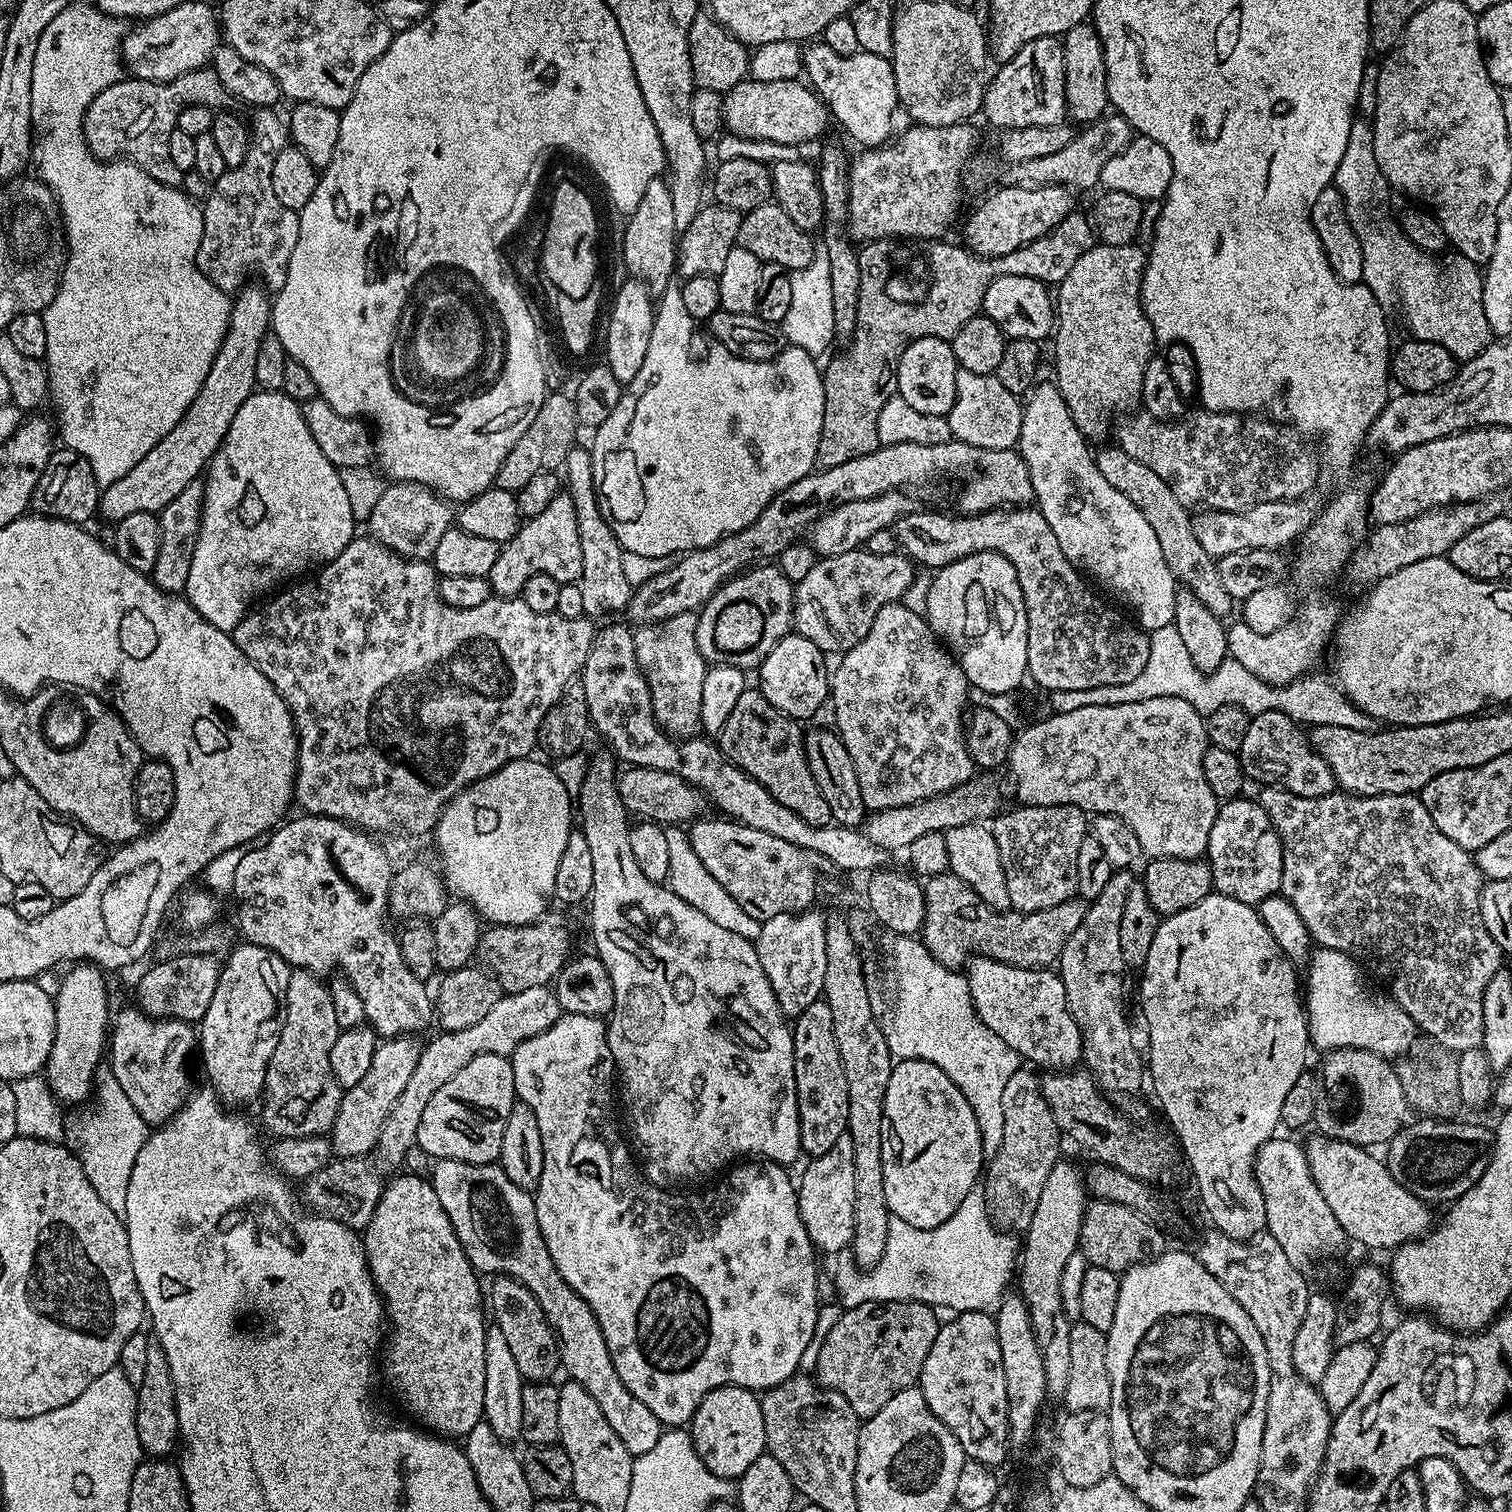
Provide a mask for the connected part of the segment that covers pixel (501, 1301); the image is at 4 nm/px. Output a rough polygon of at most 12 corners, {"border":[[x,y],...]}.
{"border":[[497,1275],[486,1292],[525,1382],[551,1381],[560,1347],[534,1294]]}

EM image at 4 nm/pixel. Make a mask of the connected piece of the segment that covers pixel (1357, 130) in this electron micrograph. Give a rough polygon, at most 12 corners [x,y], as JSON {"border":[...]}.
{"border":[[1353,119],[1334,187],[1362,282],[1415,339],[1473,360],[1490,343],[1481,265],[1388,221],[1372,120]]}

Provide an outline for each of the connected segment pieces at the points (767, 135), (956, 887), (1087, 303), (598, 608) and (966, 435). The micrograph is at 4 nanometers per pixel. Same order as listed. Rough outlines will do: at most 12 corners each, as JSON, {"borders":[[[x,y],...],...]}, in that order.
{"borders":[[[745,78],[724,128],[790,146],[819,141],[828,105],[799,79]],[[951,870],[927,877],[922,939],[942,966],[973,956],[1048,968],[1085,901],[986,906]],[[1093,243],[1054,292],[1054,383],[1078,430],[1140,404],[1158,348],[1146,252]],[[573,451],[566,492],[582,545],[582,606],[623,613],[634,585],[596,497],[591,451]],[[957,371],[951,439],[1020,443],[1021,401],[995,374]]]}

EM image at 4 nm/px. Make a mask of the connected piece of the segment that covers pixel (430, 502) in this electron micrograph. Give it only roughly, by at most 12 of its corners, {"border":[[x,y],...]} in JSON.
{"border":[[392,482],[374,505],[371,539],[431,561],[453,505],[425,484]]}

